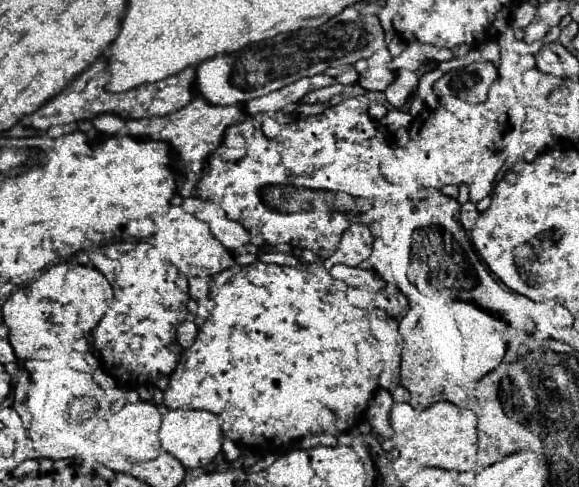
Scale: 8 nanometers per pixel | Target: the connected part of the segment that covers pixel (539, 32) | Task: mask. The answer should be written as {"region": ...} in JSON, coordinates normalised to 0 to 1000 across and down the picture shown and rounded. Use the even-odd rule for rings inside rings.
{"region":[[[919,41],[915,49],[912,49],[912,57],[905,62],[905,82],[908,86],[926,86],[926,82],[936,82],[940,74],[943,74],[943,66],[946,66],[950,57],[936,45],[936,41]]]}

